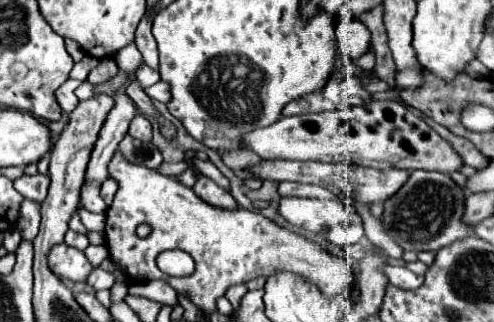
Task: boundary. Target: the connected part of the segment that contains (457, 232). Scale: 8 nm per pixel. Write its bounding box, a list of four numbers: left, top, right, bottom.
[382,170,474,252]

